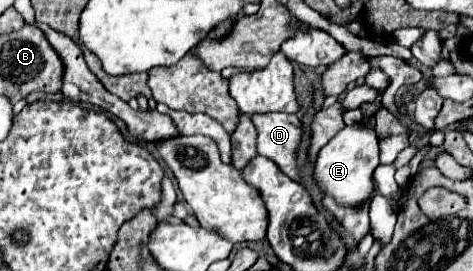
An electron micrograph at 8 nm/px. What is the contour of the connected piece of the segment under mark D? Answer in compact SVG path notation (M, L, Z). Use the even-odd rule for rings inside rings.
M268 113L254 115L254 127L258 129L258 155L274 161L294 181L302 179L296 165L296 153L302 141L302 123L296 115Z

